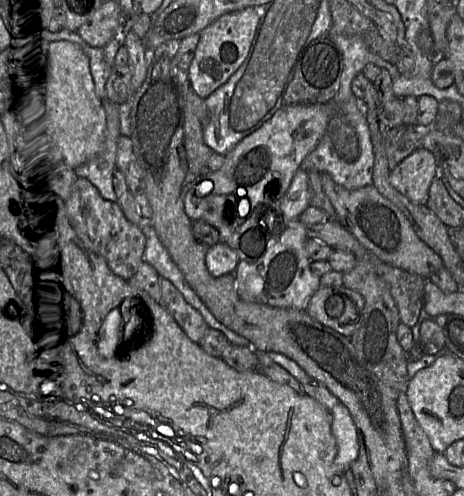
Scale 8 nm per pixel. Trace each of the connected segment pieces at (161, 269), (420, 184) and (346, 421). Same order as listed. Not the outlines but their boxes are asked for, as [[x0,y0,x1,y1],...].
[[141,224,250,346],[389,147,439,205],[330,403,359,472]]

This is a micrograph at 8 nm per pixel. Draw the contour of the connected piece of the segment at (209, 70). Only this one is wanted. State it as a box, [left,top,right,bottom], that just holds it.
[187,6,259,99]

